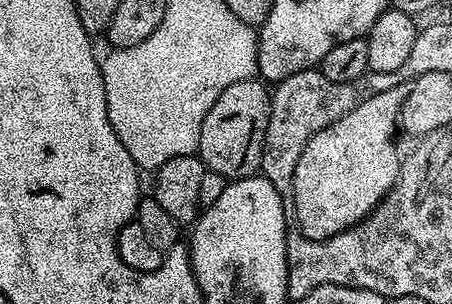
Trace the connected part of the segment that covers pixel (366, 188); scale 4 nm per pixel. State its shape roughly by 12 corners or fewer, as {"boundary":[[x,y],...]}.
{"boundary":[[398,84],[321,129],[293,174],[311,240],[362,222],[399,178]]}

